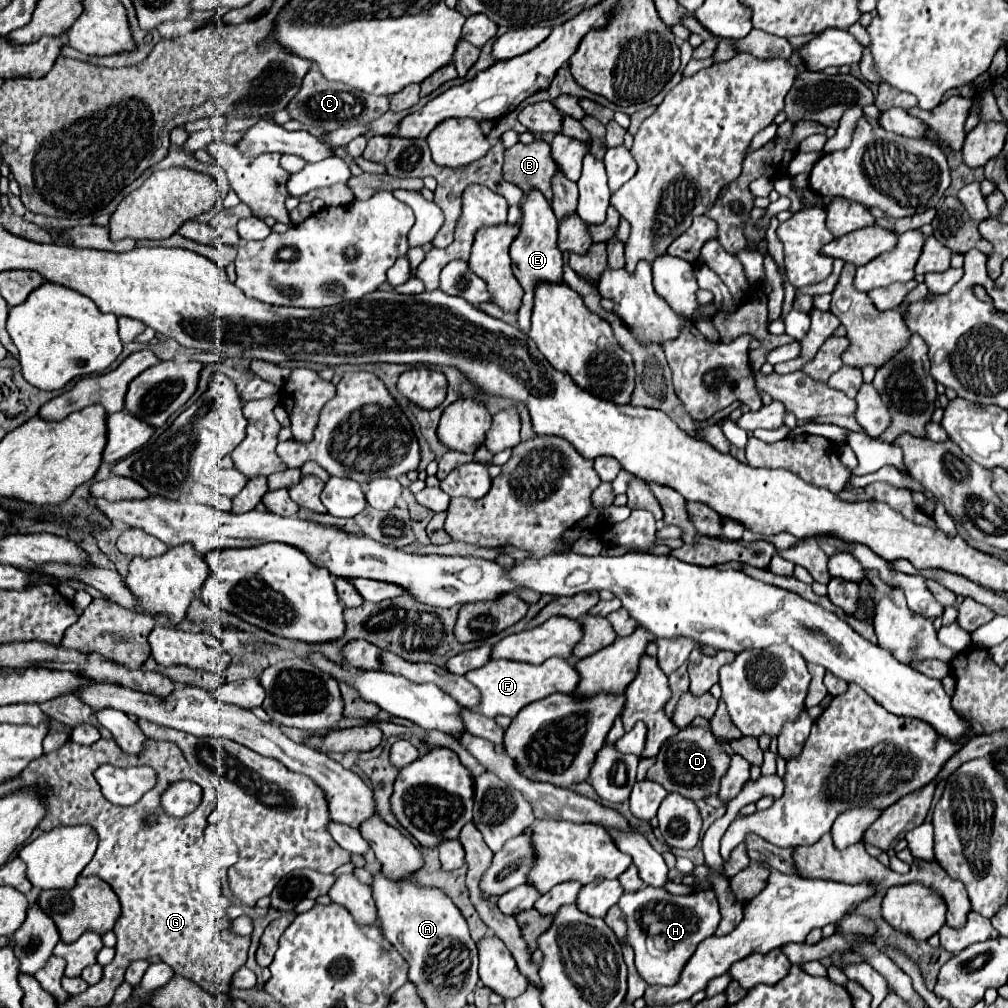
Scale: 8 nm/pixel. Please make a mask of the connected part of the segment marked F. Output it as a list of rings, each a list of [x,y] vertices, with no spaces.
[[[552,657],[544,661],[542,665],[530,665],[530,663],[518,663],[518,661],[508,661],[508,659],[498,659],[490,661],[480,669],[474,669],[466,673],[466,679],[478,687],[482,693],[482,703],[478,711],[486,717],[496,717],[496,715],[508,715],[516,717],[518,711],[538,699],[544,699],[552,693],[572,693],[578,685],[578,671],[576,667],[562,657]]]

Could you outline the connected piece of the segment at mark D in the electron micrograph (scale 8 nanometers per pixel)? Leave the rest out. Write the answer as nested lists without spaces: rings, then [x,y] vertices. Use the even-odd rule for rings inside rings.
[[[686,727],[662,745],[656,755],[656,763],[648,769],[646,779],[660,783],[668,793],[680,793],[682,797],[700,801],[710,795],[718,795],[720,779],[728,769],[728,761],[730,755],[718,745],[708,727]]]

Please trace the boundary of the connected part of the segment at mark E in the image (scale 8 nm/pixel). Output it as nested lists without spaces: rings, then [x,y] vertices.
[[[532,191],[524,197],[522,203],[522,223],[520,223],[520,235],[514,239],[512,247],[510,247],[510,257],[512,257],[512,265],[514,265],[514,275],[520,281],[522,289],[524,289],[524,297],[522,297],[522,305],[518,311],[518,325],[520,329],[526,327],[526,331],[530,329],[530,313],[532,313],[532,305],[534,305],[534,289],[538,283],[546,281],[546,283],[562,283],[562,267],[564,267],[564,259],[562,259],[562,251],[556,245],[558,239],[558,221],[552,213],[552,207],[548,201],[544,201],[544,197],[538,191]]]

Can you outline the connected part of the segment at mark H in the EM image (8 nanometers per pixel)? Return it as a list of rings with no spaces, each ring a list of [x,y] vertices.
[[[642,887],[636,893],[624,893],[618,905],[626,915],[626,941],[634,949],[636,969],[648,985],[676,985],[698,943],[714,935],[720,923],[718,899],[712,889],[676,897],[660,887]]]

